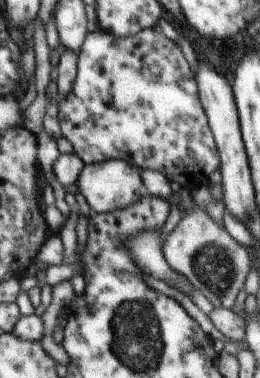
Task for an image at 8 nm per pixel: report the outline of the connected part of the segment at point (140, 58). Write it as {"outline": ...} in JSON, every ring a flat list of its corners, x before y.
{"outline":[[157,28,144,29,138,34,127,37,117,37,101,29,97,32,88,33,81,46,81,51,78,53,78,68,72,92,65,98,57,100,59,104,58,119,62,136,71,142,74,149,73,153,77,154,85,164,102,162,106,159,123,160,141,170,161,172,169,181,180,182,183,188,190,191,197,190,201,186,208,186,211,173,220,167,220,157,214,135,208,124,208,117,200,102,198,85,193,75,194,73,191,72,191,67,187,64,187,59,183,56,181,48]]}

